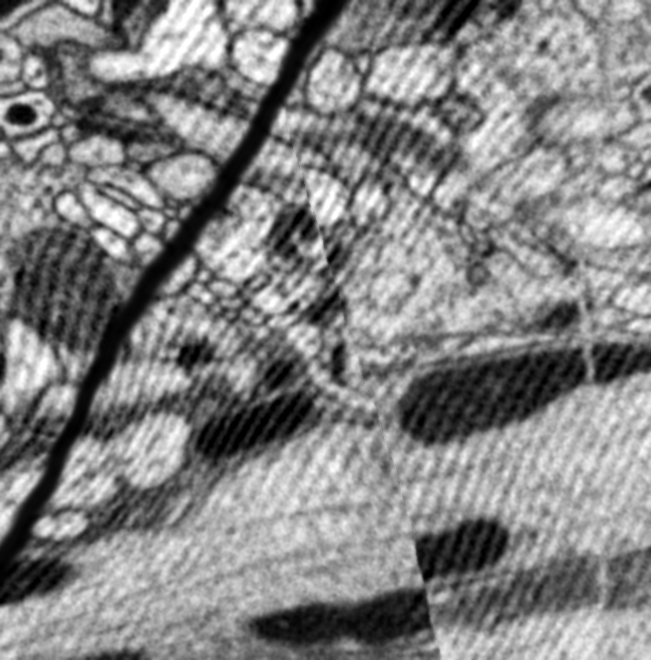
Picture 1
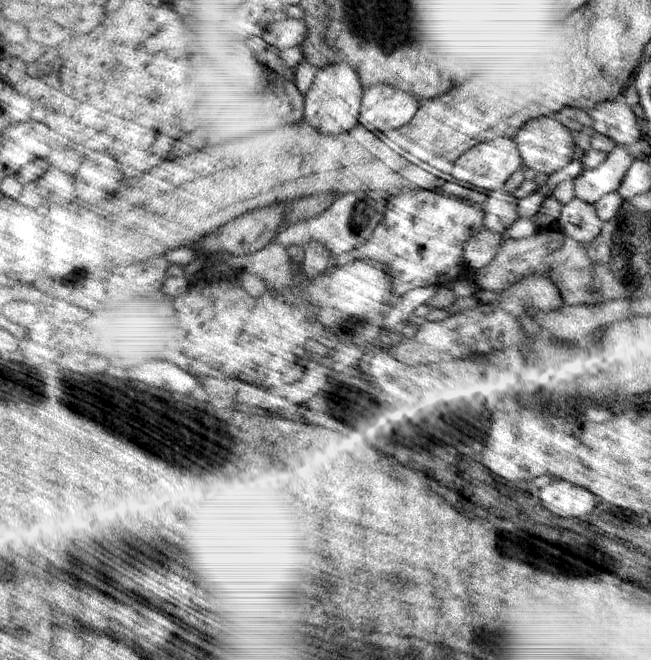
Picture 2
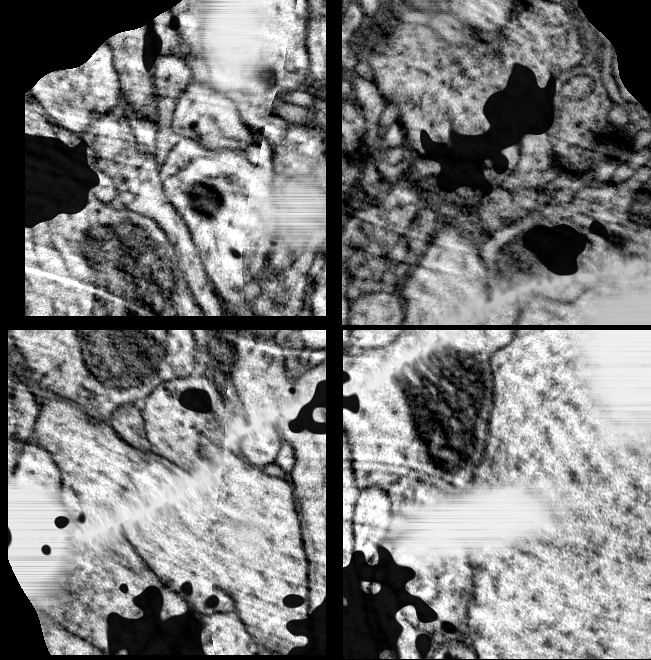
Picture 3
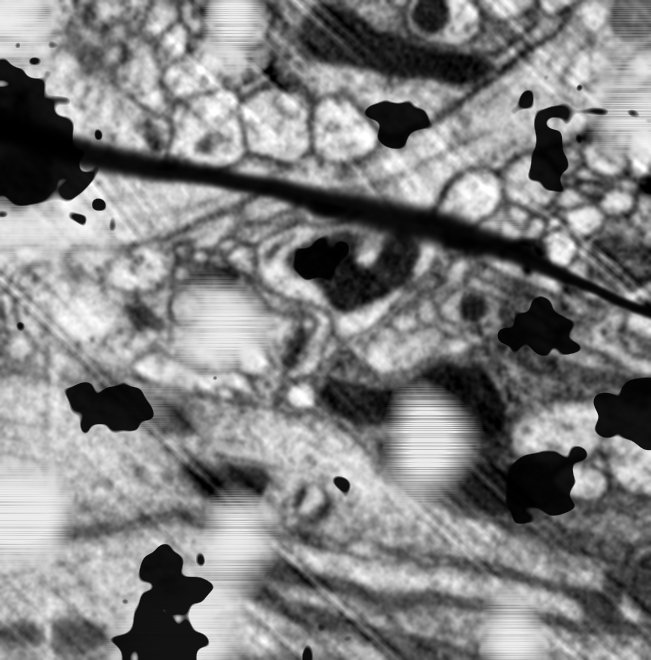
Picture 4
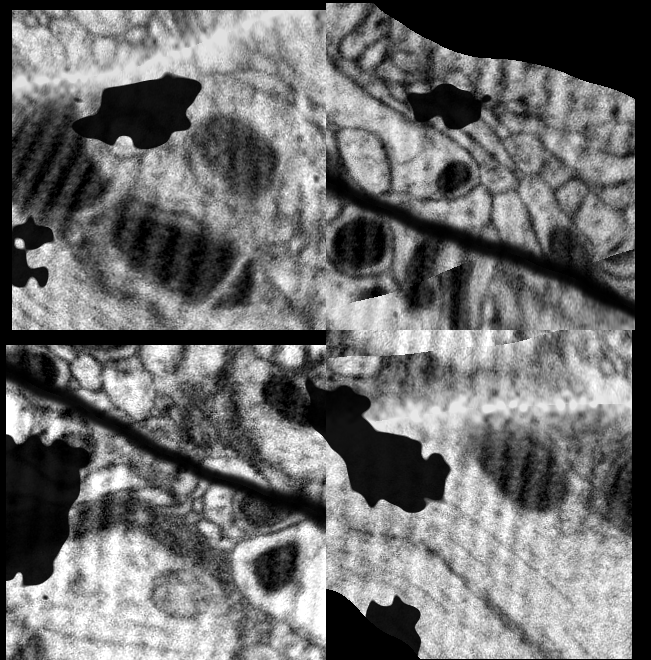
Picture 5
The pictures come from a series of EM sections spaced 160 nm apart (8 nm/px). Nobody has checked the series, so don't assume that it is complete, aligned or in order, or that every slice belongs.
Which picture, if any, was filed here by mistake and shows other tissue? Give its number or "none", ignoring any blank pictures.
3

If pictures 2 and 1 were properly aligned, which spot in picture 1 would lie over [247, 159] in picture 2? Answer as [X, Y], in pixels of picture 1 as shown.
[416, 134]

